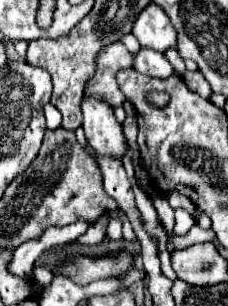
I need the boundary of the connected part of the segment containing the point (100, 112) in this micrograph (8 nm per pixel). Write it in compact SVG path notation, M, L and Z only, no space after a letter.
M83 98L83 128L89 148L101 156L111 156L123 162L127 152L127 140L123 136L121 124L115 120L113 108L103 100Z

